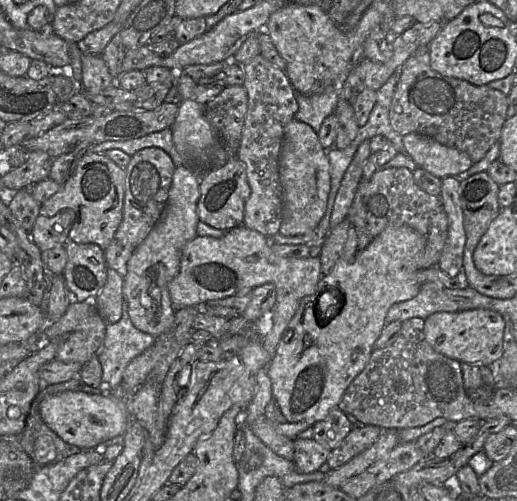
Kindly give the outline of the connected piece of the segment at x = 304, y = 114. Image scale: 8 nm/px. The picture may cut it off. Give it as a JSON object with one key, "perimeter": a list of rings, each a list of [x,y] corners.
{"perimeter":[[[338,82],[328,85],[311,95],[295,91],[295,98],[298,104],[295,119],[308,124],[318,133],[325,118],[335,112],[340,100],[340,84]]]}

